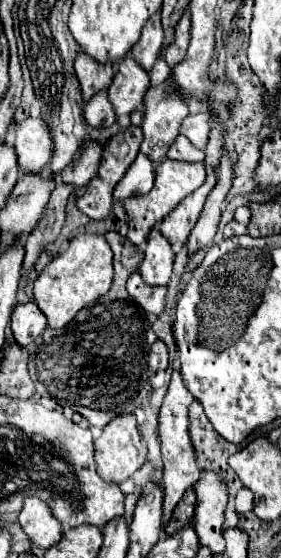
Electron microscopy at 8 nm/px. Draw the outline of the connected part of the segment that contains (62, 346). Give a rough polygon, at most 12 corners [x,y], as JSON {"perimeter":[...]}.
{"perimeter":[[108,231],[110,291],[28,347],[38,397],[94,427],[152,391],[144,257]]}

